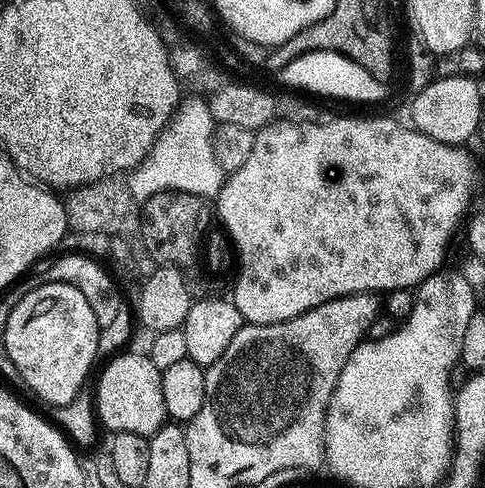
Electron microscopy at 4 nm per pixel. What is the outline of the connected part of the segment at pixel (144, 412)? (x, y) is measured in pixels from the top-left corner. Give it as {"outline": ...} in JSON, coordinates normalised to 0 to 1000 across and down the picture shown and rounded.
{"outline":[[[243,721],[214,742],[216,758],[200,781],[200,814],[196,811],[200,859],[233,887],[276,887],[309,898],[344,863],[336,834],[332,758],[320,752],[320,744],[311,744],[297,721],[262,721]]]}

